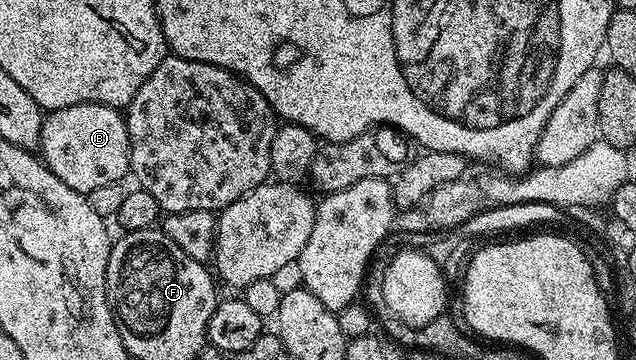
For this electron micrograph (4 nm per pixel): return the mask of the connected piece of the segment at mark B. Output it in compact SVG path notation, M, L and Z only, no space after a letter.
M95 102L49 111L42 120L40 158L68 188L81 194L113 182L121 183L130 174L130 141L123 111Z

